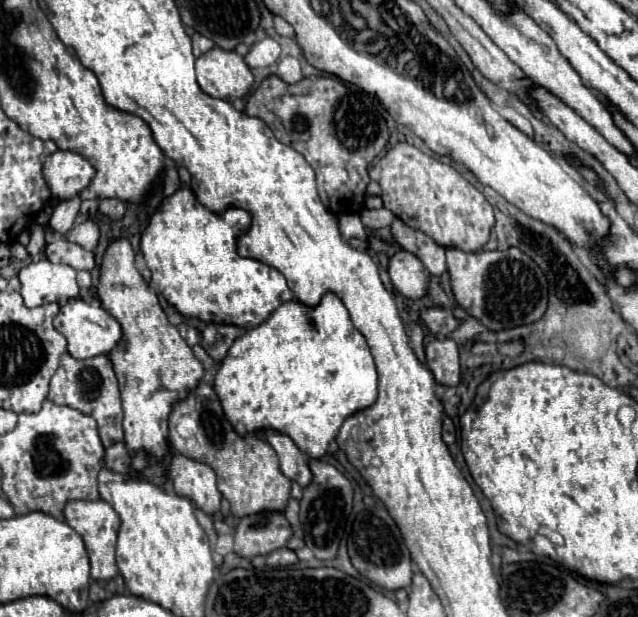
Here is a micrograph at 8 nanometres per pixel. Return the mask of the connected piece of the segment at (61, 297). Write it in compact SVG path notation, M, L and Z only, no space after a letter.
M47 259L29 263L19 271L21 297L27 307L45 303L67 303L79 295L75 269L69 265L55 265Z

